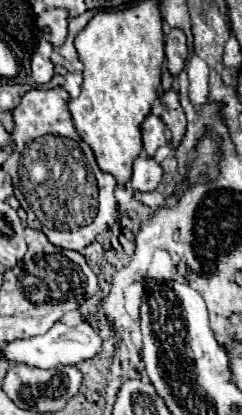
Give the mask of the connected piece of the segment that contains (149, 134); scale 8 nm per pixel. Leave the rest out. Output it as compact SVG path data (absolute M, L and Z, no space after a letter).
M150 114L144 124L142 124L142 144L144 144L144 154L148 158L152 158L156 154L156 150L164 144L168 144L168 138L166 138L166 126L164 122Z

